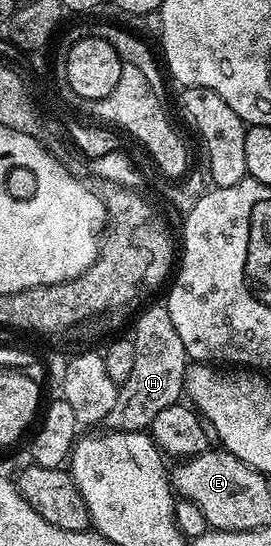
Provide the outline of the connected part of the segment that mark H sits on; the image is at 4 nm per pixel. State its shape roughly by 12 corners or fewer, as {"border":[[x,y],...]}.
{"border":[[166,303],[134,317],[133,370],[105,424],[150,429],[180,403],[187,351]]}

